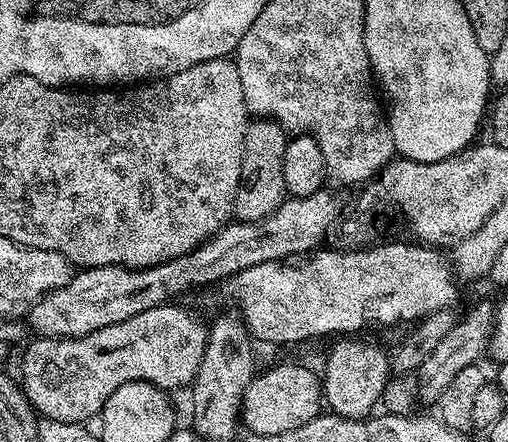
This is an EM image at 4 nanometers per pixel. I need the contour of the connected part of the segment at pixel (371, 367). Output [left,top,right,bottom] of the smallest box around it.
[320,336,391,418]

